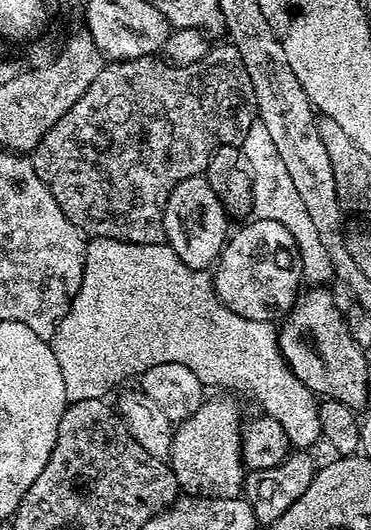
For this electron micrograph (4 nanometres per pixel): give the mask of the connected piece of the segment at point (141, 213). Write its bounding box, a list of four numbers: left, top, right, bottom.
[32,44,247,244]

